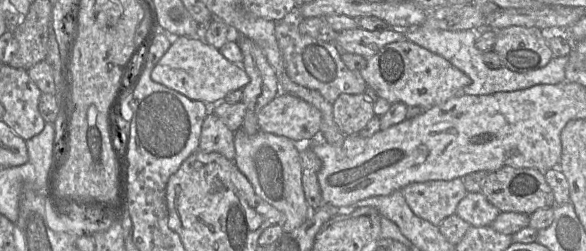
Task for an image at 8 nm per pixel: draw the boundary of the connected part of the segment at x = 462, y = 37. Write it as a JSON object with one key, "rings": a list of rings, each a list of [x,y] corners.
{"rings":[[[420,25],[409,27],[405,32],[405,36],[408,40],[442,56],[453,66],[469,76],[471,83],[464,87],[462,94],[487,95],[496,92],[526,89],[537,84],[557,84],[566,81],[565,65],[567,57],[554,56],[544,67],[526,73],[514,72],[507,67],[489,68],[483,61],[483,52],[475,46],[478,33],[479,30],[476,29],[449,31],[425,28]]]}

